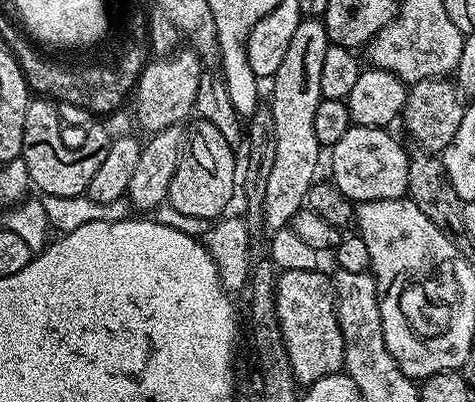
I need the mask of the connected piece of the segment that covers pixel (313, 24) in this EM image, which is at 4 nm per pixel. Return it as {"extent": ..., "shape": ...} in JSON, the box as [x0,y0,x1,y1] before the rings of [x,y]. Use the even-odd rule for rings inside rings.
{"extent":[262,17,329,234],"shape":[[[304,17],[296,27],[287,54],[271,80],[272,101],[268,108],[272,111],[276,130],[276,158],[272,173],[268,175],[262,208],[262,229],[267,234],[275,233],[289,226],[307,197],[307,191],[314,184],[318,169],[318,159],[322,146],[316,139],[316,107],[323,98],[320,80],[323,74],[324,56],[329,45],[327,31],[321,18]]]}

